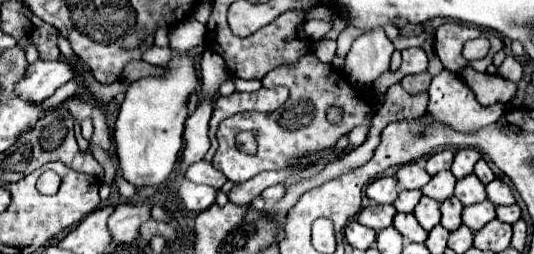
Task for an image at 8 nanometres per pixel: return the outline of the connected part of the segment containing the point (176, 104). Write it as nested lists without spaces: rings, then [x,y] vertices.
[[[195,19],[175,25],[175,29],[169,33],[169,49],[173,57],[167,63],[167,73],[159,77],[143,77],[127,87],[125,101],[121,103],[115,123],[115,143],[123,179],[135,187],[161,187],[171,177],[177,155],[183,147],[183,129],[189,117],[187,103],[189,97],[199,89],[195,61],[189,51],[205,41],[205,31],[205,25]]]

